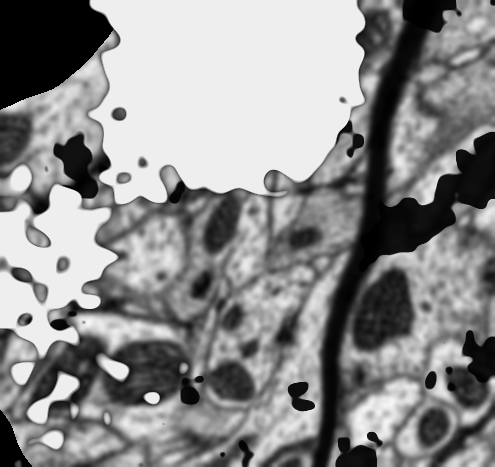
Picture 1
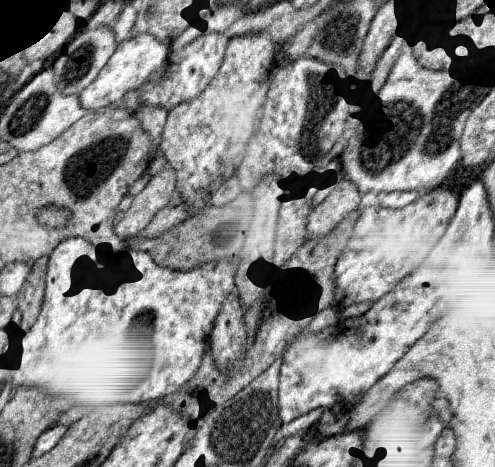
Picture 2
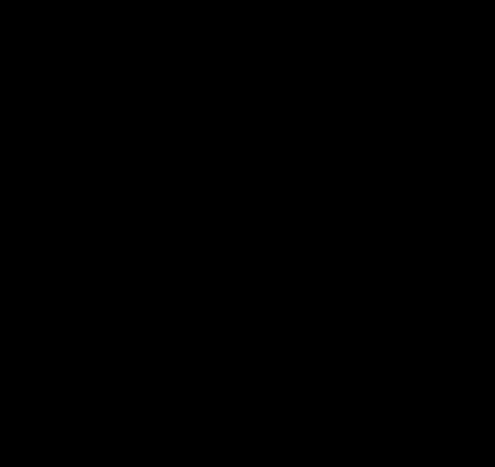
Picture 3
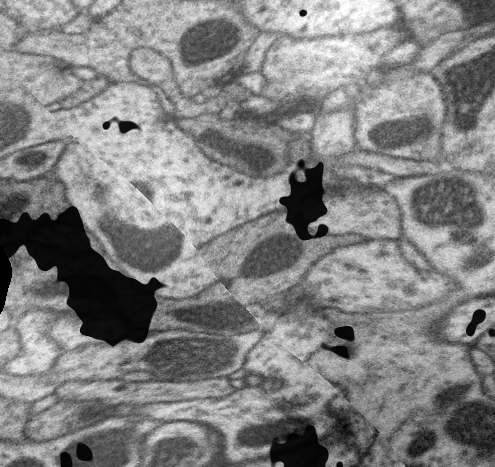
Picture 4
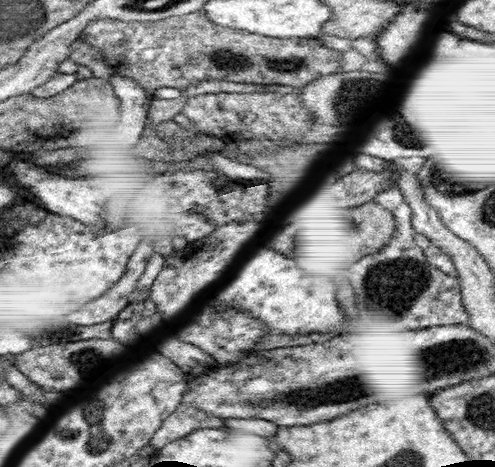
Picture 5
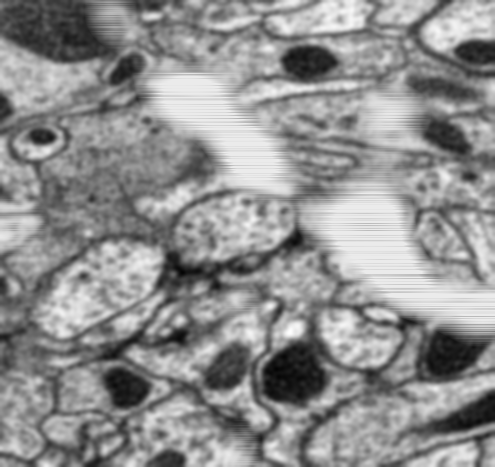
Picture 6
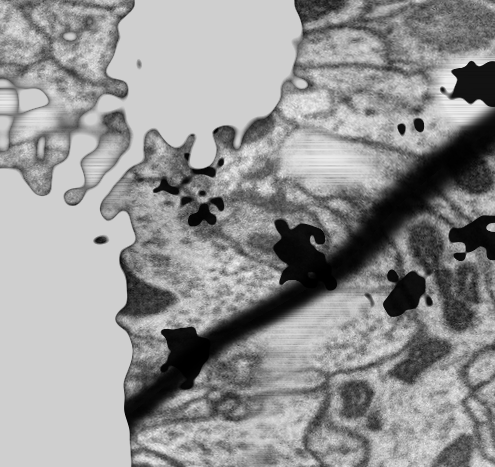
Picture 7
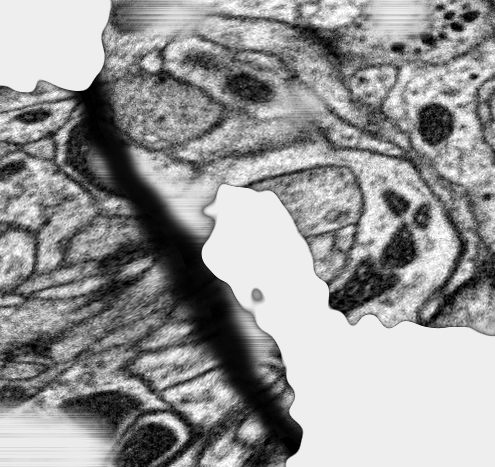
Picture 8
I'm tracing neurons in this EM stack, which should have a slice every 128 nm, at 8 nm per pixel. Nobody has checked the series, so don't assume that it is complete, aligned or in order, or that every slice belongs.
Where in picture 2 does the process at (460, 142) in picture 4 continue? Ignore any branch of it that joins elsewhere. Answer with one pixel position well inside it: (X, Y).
(341, 26)

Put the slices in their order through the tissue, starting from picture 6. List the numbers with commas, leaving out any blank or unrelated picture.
6, 5, 1, 2, 4, 7, 8

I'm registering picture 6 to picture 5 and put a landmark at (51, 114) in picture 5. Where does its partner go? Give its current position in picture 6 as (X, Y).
(122, 125)

